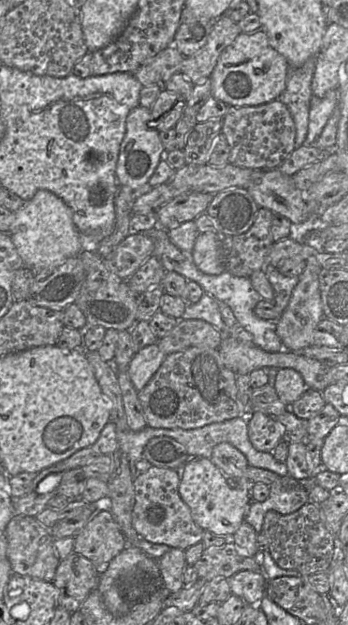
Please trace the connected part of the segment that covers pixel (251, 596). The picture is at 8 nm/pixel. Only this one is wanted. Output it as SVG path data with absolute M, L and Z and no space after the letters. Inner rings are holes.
M240 571L228 579L232 595L240 597L248 605L258 605L266 595L267 579L262 572Z

